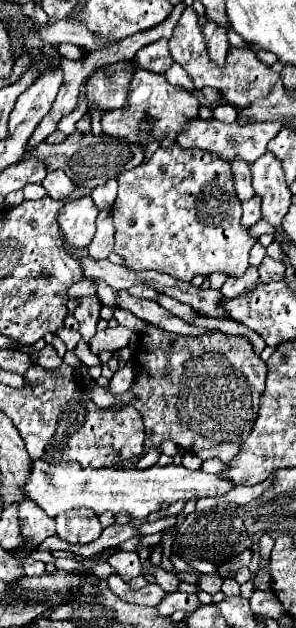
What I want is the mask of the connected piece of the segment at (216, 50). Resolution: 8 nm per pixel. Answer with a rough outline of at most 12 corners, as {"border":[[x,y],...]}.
{"border":[[206,21],[204,37],[212,61],[224,65],[228,27]]}

